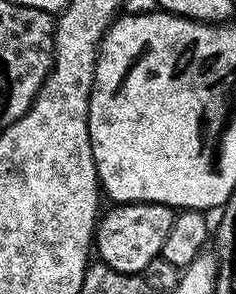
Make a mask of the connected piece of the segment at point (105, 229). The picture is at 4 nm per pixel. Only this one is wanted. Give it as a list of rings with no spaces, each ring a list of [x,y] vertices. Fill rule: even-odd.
[[[118,203],[100,216],[95,232],[95,255],[119,273],[141,275],[145,266],[163,249],[173,224],[174,208],[162,203]]]

